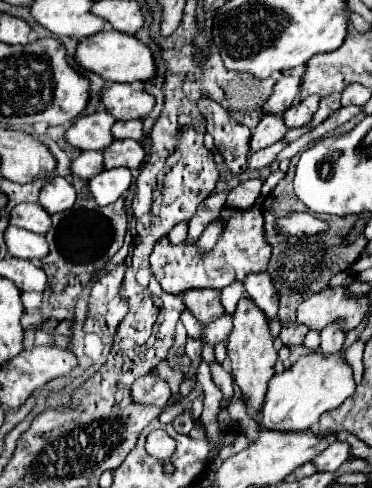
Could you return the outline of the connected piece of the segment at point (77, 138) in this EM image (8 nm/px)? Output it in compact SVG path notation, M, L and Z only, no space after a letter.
M93 112L89 116L81 116L77 118L65 132L65 140L67 144L71 144L73 148L79 150L103 150L113 142L111 136L111 126L113 126L115 118L105 112Z

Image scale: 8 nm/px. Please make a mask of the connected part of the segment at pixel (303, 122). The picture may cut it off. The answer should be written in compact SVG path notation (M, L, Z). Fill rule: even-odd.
M309 96L303 102L299 102L297 106L291 106L285 114L283 114L283 122L287 128L301 128L307 126L315 114L319 106L319 96Z

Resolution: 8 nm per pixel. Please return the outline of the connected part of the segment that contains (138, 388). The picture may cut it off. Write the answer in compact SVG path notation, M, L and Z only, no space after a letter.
M147 374L131 386L131 396L133 400L137 400L137 404L151 404L151 406L163 408L171 394L169 394L167 382L163 382L155 374Z

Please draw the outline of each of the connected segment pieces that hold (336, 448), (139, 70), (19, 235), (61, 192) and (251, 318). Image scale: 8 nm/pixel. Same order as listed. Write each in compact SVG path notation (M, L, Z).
M331 441L329 448L317 454L311 462L317 466L319 472L335 472L345 460L349 459L350 446L346 442Z
M103 30L93 36L81 38L77 42L77 50L73 58L83 70L99 74L105 82L131 84L131 82L145 82L155 76L155 62L153 62L151 50L145 44L141 44L135 36L129 36L117 30Z
M9 226L5 230L5 244L11 256L23 258L23 260L41 260L49 254L45 236L35 232L25 232L23 228L17 228L17 226Z
M53 178L47 180L41 188L41 200L39 204L49 212L49 214L57 214L57 212L65 212L75 204L75 188L65 180L65 178Z
M243 296L237 304L237 310L231 314L231 318L233 318L233 330L227 338L227 356L231 362L231 372L243 396L247 396L247 404L255 410L261 410L267 384L275 374L273 364L277 362L277 350L273 348L267 316L261 312L261 308L257 308L257 304L251 298Z

